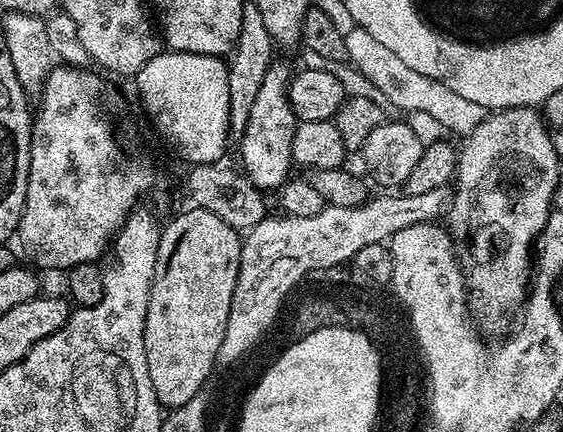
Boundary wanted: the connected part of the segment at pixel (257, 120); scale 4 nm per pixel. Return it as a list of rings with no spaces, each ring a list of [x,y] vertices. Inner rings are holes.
[[[279,60],[272,61],[271,67],[265,72],[265,80],[261,80],[261,88],[253,99],[245,132],[238,139],[239,158],[243,161],[242,173],[247,175],[258,190],[264,192],[278,191],[288,181],[292,173],[290,170],[293,170],[291,149],[297,119],[287,99],[287,84],[291,81],[291,76],[292,71],[286,70]]]

